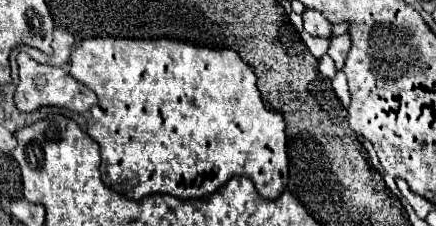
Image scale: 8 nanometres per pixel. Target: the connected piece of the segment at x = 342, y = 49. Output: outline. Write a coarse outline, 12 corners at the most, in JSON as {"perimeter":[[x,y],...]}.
{"perimeter":[[349,35],[331,39],[329,57],[341,71],[351,47]]}

